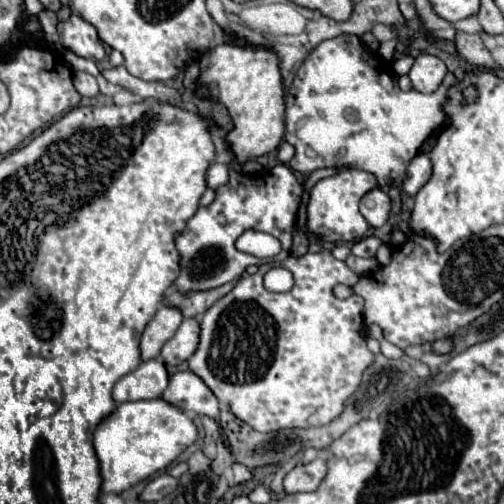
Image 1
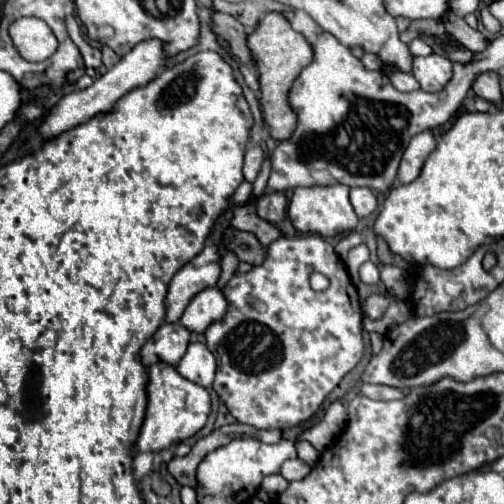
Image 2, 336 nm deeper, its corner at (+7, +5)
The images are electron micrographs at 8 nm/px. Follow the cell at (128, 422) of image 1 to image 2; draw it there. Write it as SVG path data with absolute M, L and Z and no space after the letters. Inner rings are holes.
M155 363L147 371L147 411L141 425L139 437L135 441L137 453L157 453L167 449L173 443L179 443L187 437L193 437L205 423L211 411L209 391L201 385L195 385L181 377L175 367L165 363Z

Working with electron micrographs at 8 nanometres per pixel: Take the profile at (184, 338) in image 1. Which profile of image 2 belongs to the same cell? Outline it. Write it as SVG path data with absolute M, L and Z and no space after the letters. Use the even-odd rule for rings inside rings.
M209 287L191 299L179 323L191 333L203 333L211 323L225 315L225 309L227 305L223 293L217 287Z

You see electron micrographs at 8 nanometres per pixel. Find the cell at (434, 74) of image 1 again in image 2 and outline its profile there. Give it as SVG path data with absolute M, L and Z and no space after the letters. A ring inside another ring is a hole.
M431 53L427 57L413 57L413 77L419 81L423 91L441 91L451 77L451 61L445 55Z

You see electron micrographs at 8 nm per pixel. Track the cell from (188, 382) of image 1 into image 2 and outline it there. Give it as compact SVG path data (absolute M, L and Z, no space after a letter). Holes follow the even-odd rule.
M191 343L187 353L183 355L183 359L177 365L177 371L185 379L189 379L189 381L193 381L201 387L211 387L213 385L215 369L217 369L215 359L203 343Z

